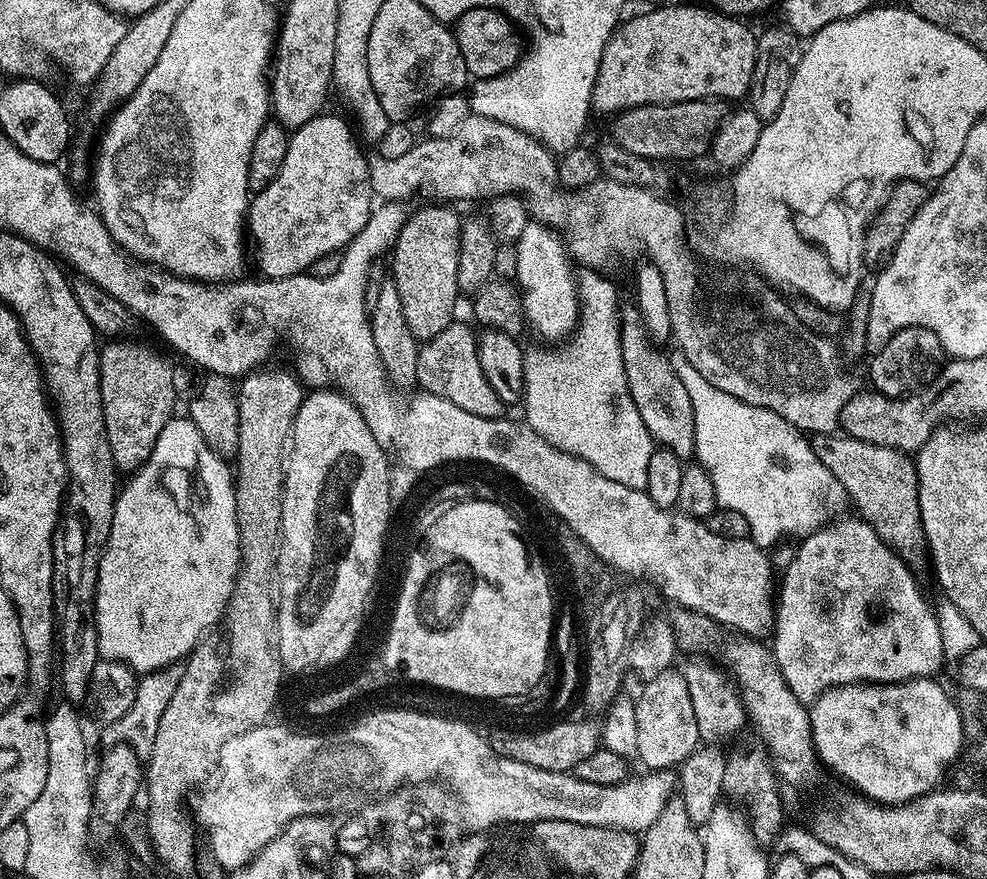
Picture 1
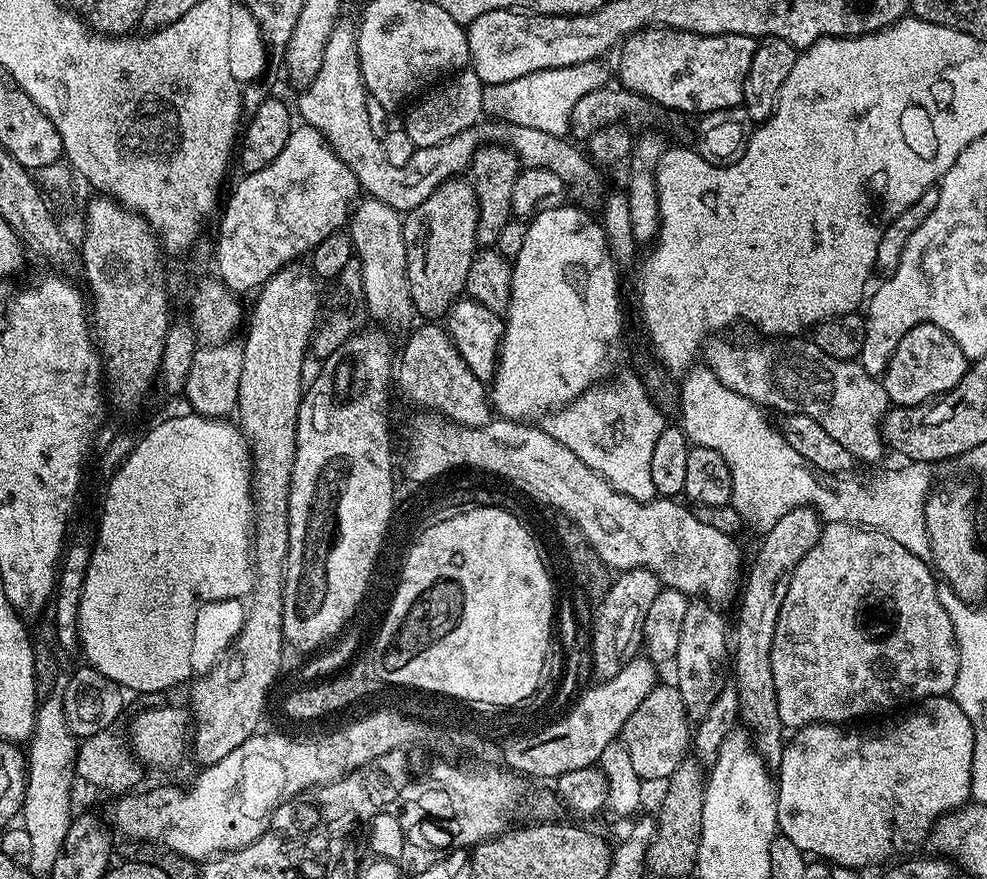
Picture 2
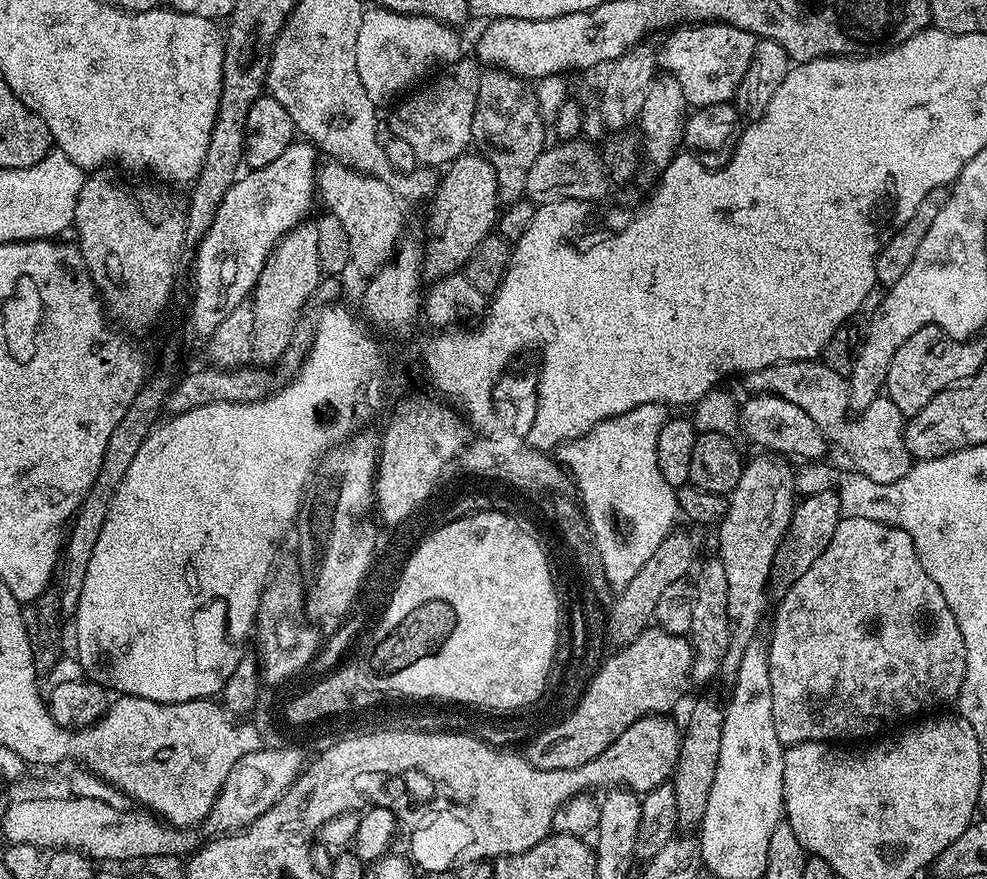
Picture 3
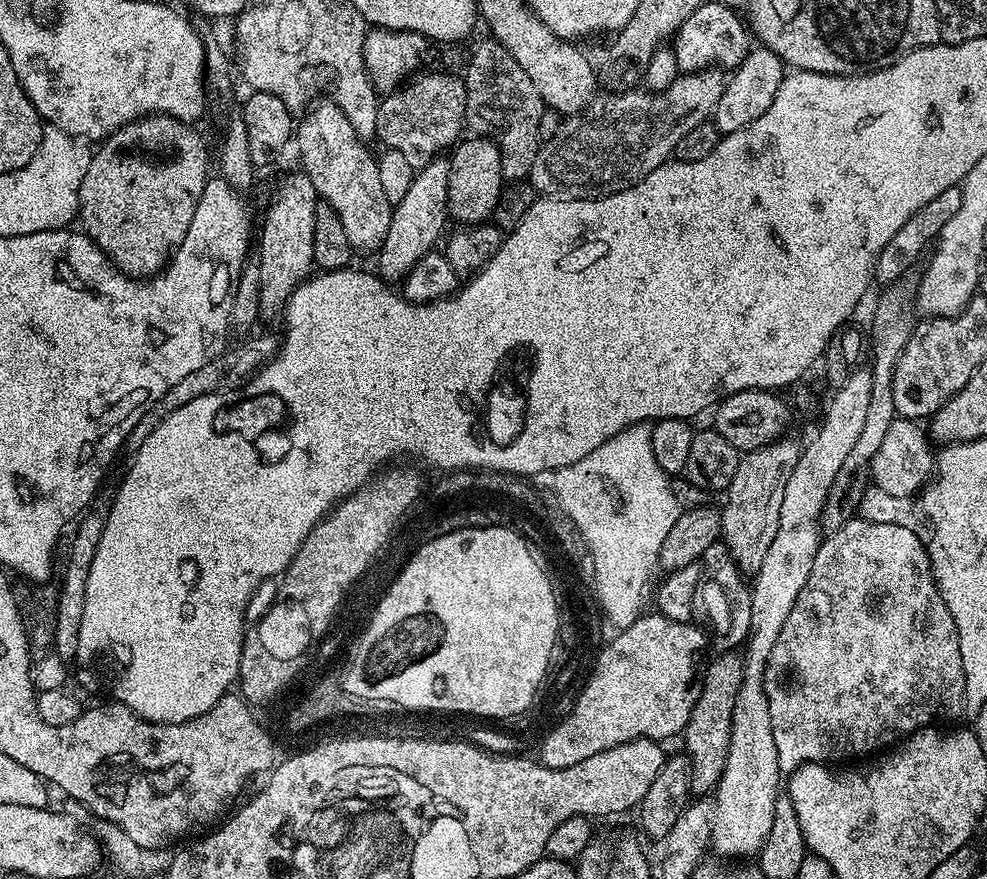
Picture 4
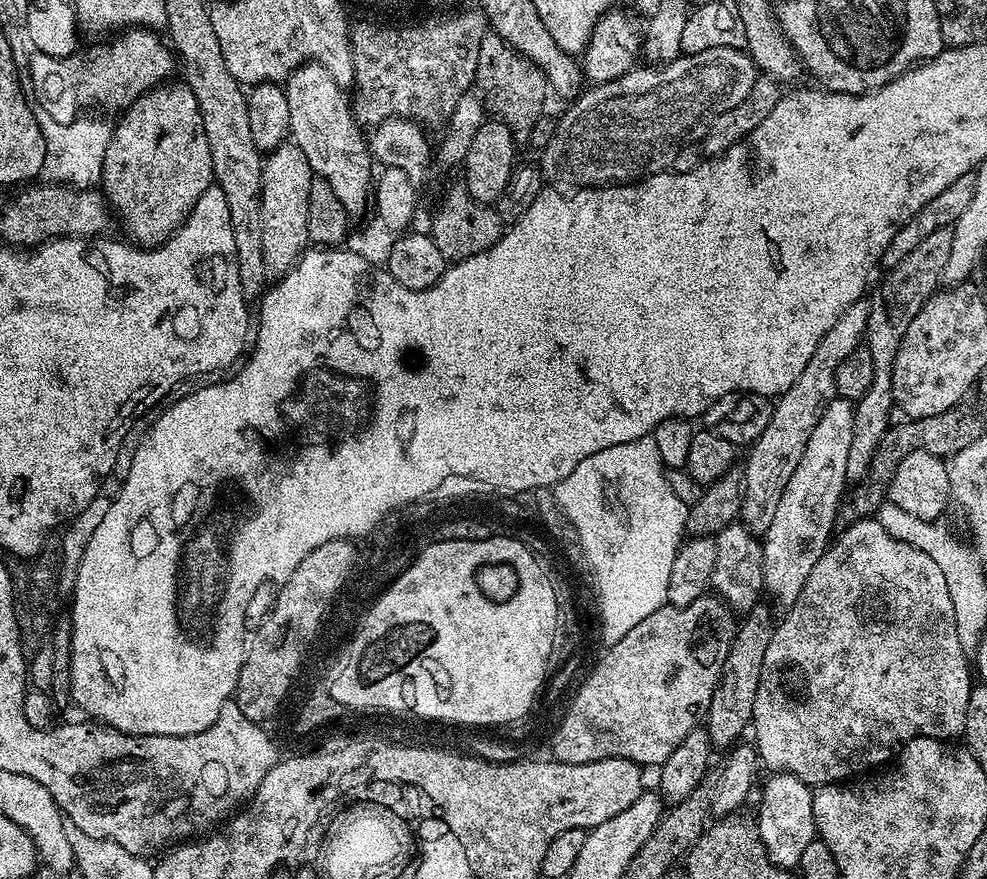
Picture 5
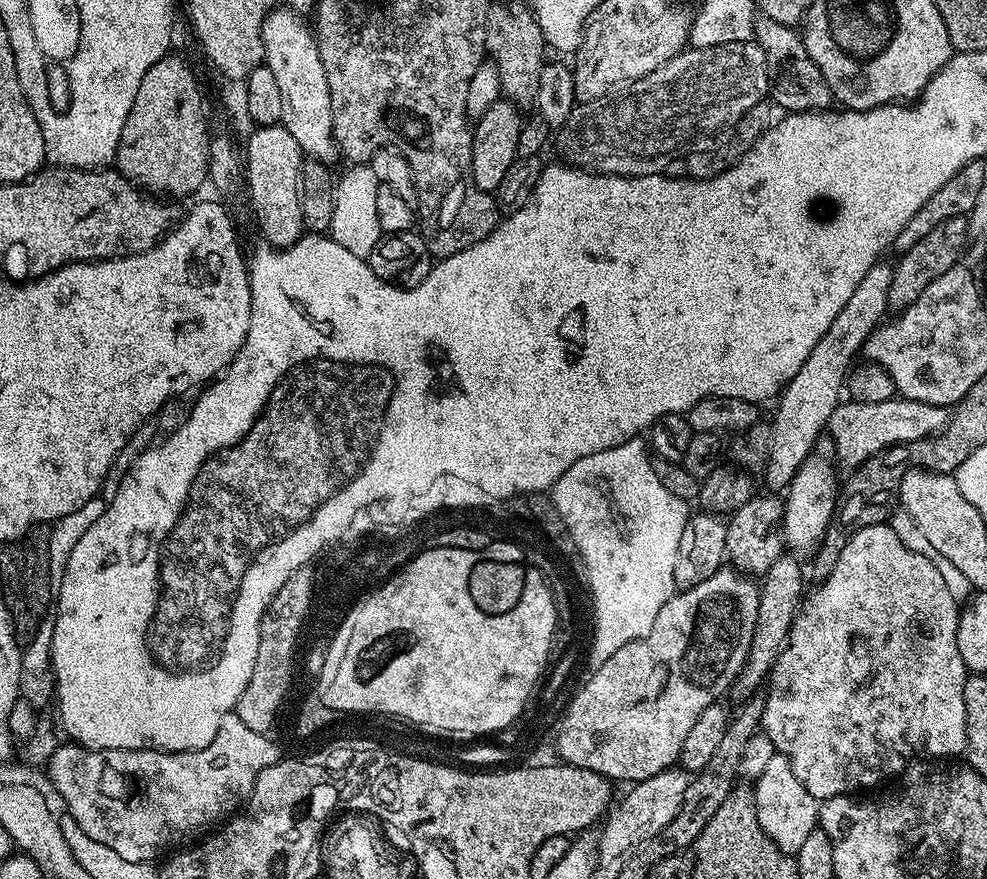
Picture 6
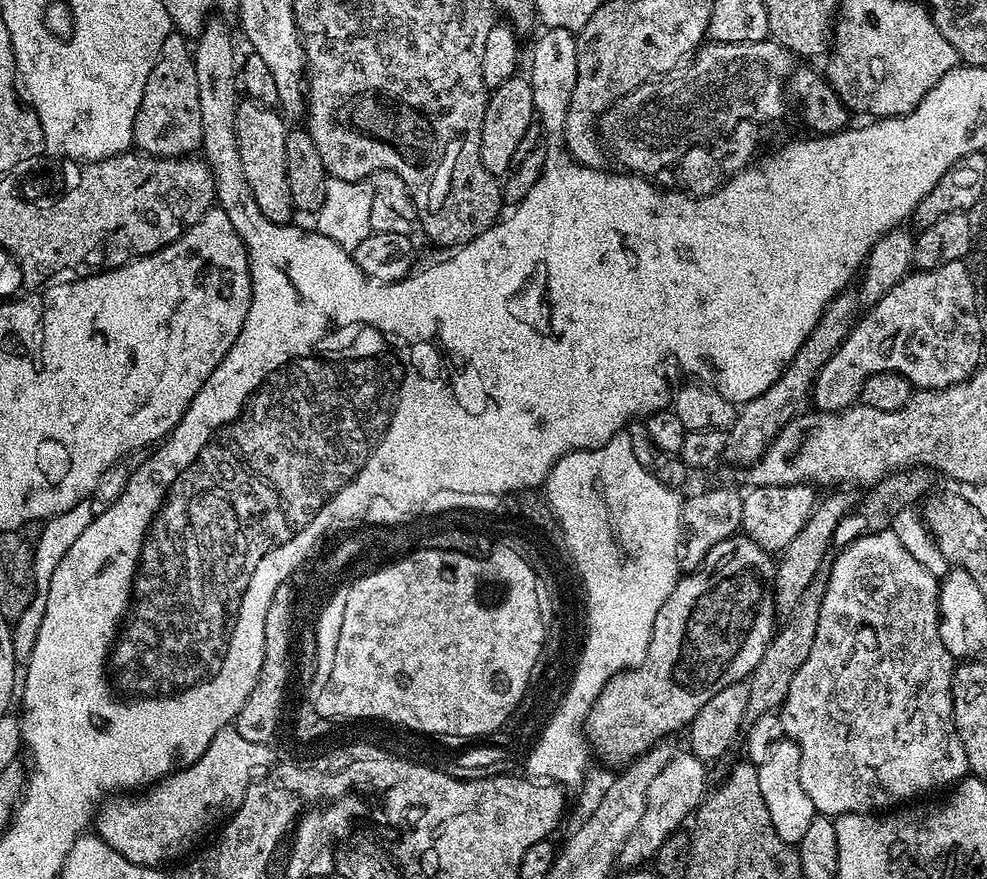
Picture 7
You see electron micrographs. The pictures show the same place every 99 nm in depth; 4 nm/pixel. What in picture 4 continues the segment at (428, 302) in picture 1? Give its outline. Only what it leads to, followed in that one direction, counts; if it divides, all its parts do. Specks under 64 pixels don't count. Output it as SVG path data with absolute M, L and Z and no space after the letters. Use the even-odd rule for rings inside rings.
M475 134L467 138L461 139L447 157L450 166L448 210L453 221L461 220L461 225L475 226L485 223L491 217L500 193L506 187L506 181L502 174L502 158L495 142Z

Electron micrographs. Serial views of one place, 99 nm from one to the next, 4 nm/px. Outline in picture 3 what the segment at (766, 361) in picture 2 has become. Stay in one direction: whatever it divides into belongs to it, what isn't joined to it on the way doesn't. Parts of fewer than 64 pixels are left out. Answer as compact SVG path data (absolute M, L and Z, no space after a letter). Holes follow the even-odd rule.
M819 359L772 364L757 372L747 373L746 380L749 393L786 398L786 402L794 402L794 406L806 410L806 414L810 414L810 418L814 418L817 426L824 431L825 437L831 443L833 440L848 455L849 462L857 468L855 471L870 478L870 482L898 482L898 478L912 469L914 461L904 441L906 417L887 395L877 396L870 406L853 415L856 416L853 420L844 420L844 415L850 412L848 381Z

